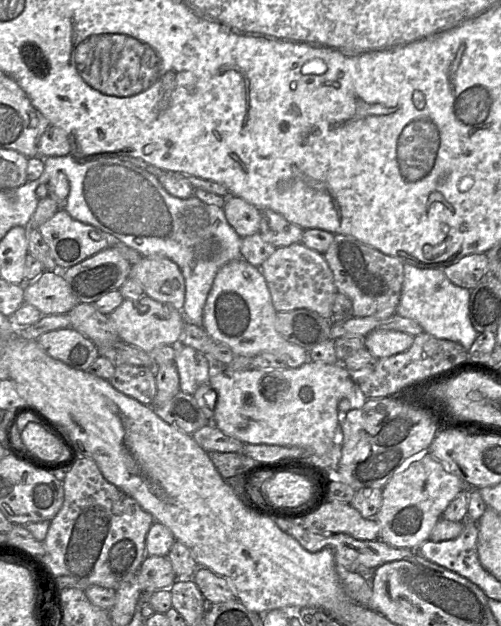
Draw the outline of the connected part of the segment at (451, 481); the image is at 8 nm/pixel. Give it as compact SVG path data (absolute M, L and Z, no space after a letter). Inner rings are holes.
M428 451L414 456L382 488L382 504L374 517L379 525L379 539L397 548L416 549L429 540L446 507L464 490L465 483Z

